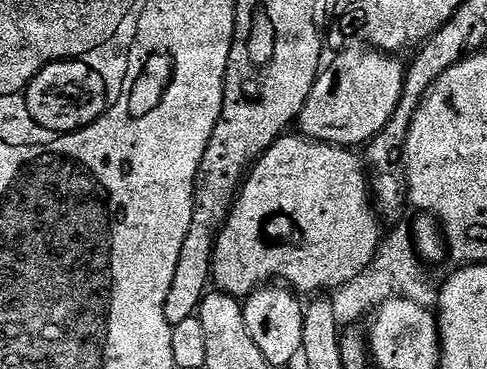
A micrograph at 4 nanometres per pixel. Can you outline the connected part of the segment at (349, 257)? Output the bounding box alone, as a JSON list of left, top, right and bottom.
[211,134,382,298]

